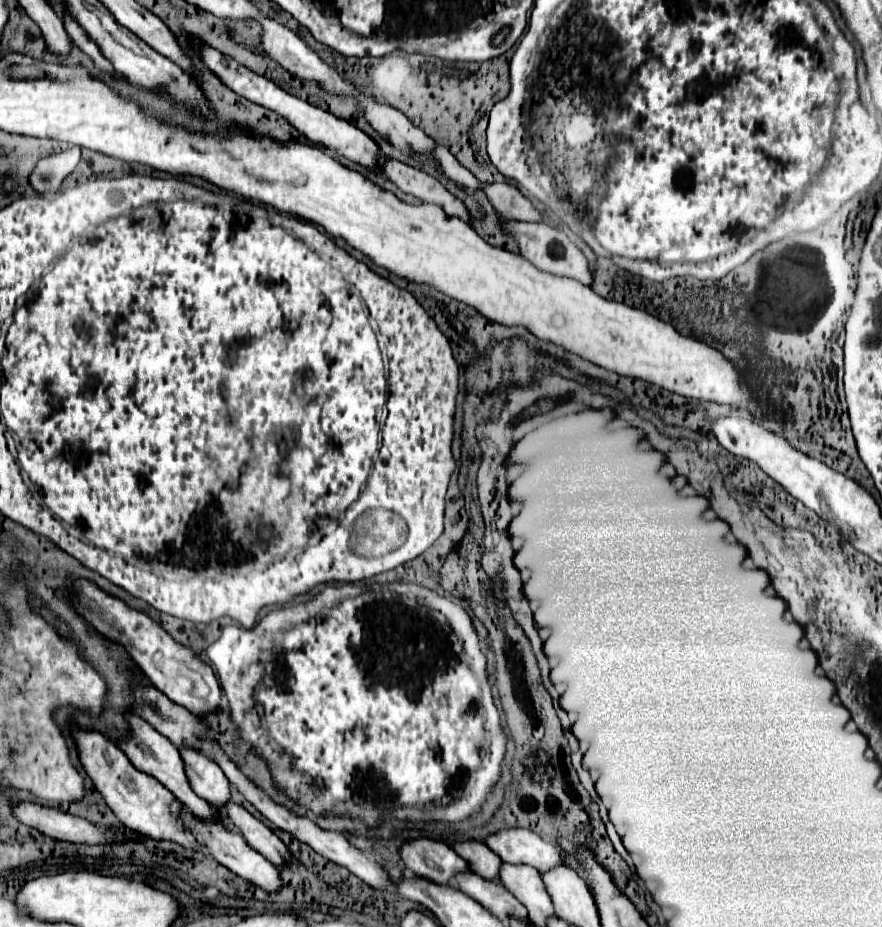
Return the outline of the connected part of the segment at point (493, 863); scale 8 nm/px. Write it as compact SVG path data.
M463 840L463 842L453 842L451 848L469 864L473 872L479 872L487 880L497 880L501 858L493 850L489 850L483 842Z

